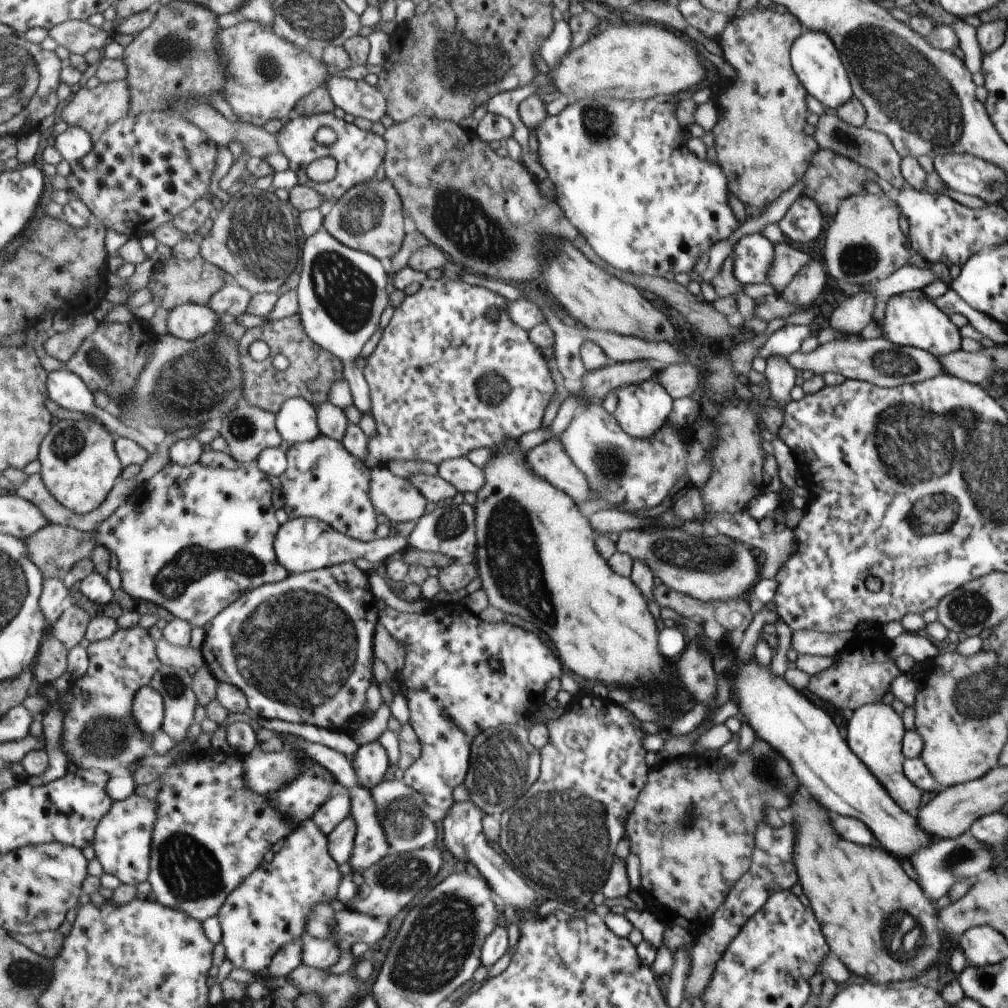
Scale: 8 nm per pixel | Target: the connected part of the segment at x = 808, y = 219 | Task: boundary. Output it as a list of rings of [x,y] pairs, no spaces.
[[[799,196],[787,208],[778,224],[779,230],[788,240],[805,244],[818,237],[821,232],[821,220],[817,206],[809,198]]]

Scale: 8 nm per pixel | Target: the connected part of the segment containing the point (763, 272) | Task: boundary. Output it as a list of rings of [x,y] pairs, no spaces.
[[[761,234],[743,236],[732,249],[733,277],[741,284],[764,284],[772,264],[774,246]]]

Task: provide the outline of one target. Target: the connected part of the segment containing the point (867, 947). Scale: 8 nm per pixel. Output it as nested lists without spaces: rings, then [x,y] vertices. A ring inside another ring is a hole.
[[[795,792],[795,804],[791,804],[791,812],[797,826],[792,860],[802,894],[809,900],[808,906],[819,922],[829,951],[849,968],[848,972],[868,984],[887,987],[897,982],[913,981],[933,967],[941,950],[941,934],[937,928],[935,910],[919,886],[905,876],[899,862],[879,848],[855,846],[839,838],[829,828],[825,810],[807,796],[799,796]]]

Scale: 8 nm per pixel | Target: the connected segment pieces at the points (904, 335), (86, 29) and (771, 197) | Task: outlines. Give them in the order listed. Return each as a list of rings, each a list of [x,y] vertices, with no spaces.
[[[906,291],[885,300],[885,318],[879,324],[884,340],[896,346],[914,347],[939,357],[958,351],[962,338],[958,329],[942,314],[921,291]]]
[[[69,20],[50,31],[50,37],[71,54],[84,55],[92,48],[103,50],[112,39],[110,32],[89,24],[87,20]]]
[[[761,4],[743,16],[731,18],[716,39],[721,47],[722,58],[733,68],[736,78],[714,98],[721,112],[718,122],[710,131],[717,153],[715,162],[729,181],[730,194],[756,212],[769,207],[802,179],[817,148],[812,136],[805,136],[801,130],[805,118],[806,90],[790,64],[791,44],[802,31],[801,22],[791,13],[775,12]]]

